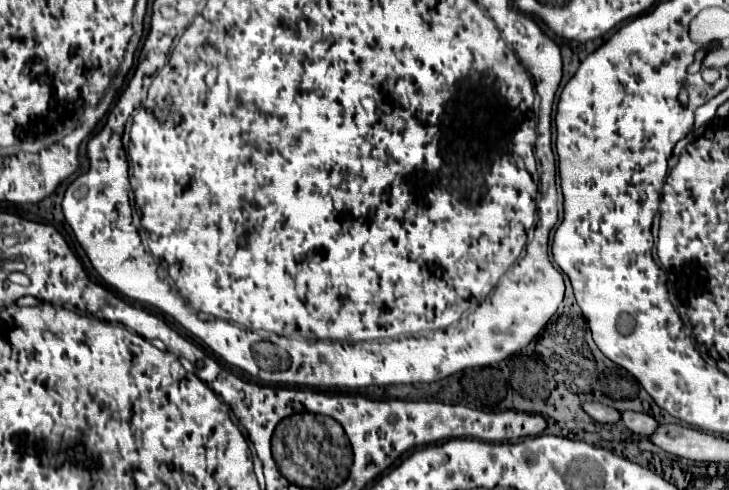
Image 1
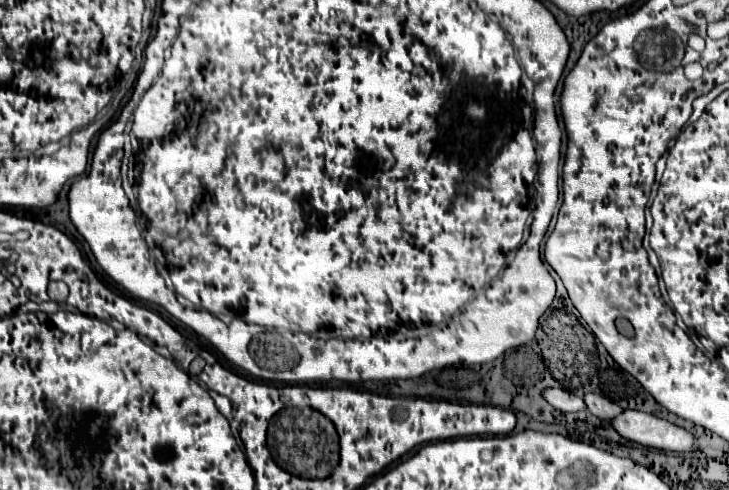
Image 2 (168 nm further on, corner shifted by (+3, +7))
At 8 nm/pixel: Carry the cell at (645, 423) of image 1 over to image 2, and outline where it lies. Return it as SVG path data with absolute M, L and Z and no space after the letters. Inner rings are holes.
M587 393L585 403L587 403L587 411L591 411L595 417L605 419L605 421L611 421L613 417L623 413L623 409L617 403L609 401L609 399L601 397L601 395L595 395L595 393Z

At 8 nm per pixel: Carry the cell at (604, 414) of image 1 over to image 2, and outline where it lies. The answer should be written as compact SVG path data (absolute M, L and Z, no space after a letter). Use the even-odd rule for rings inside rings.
M545 389L545 399L559 411L569 413L569 411L585 411L585 401L583 397L577 397L569 391L563 389Z

